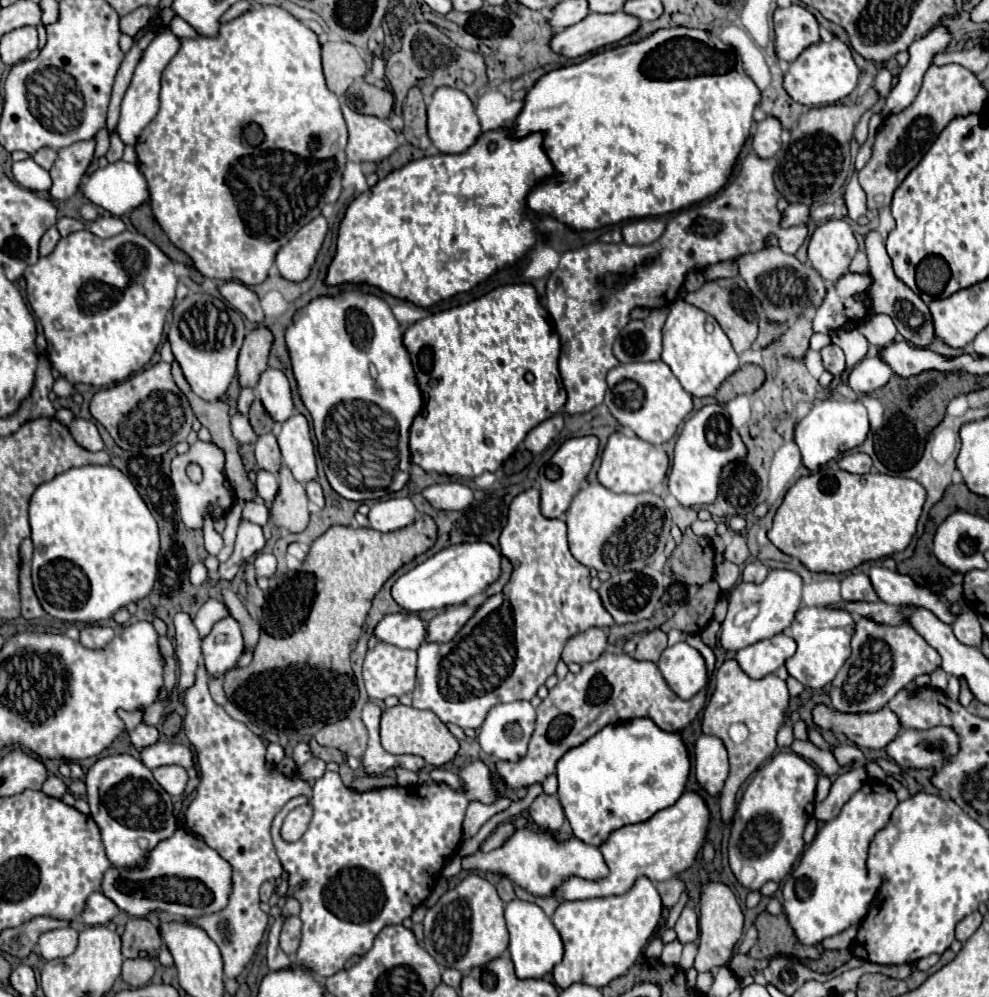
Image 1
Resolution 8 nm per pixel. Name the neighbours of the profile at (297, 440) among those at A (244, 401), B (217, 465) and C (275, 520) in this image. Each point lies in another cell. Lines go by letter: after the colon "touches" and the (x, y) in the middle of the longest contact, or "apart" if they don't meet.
A: apart
B: apart
C: touches (292, 474)

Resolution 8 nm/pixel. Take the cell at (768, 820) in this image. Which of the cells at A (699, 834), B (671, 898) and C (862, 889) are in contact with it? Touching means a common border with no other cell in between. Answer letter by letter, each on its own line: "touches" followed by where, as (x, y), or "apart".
A: apart
B: apart
C: touches (794, 866)

